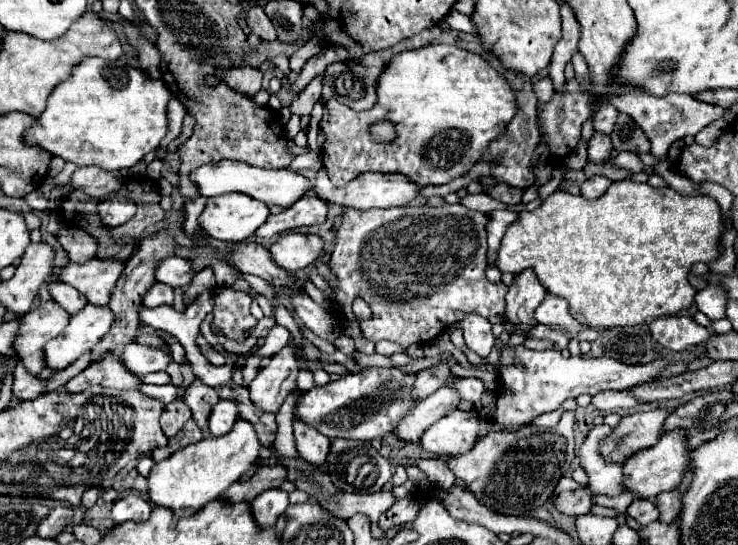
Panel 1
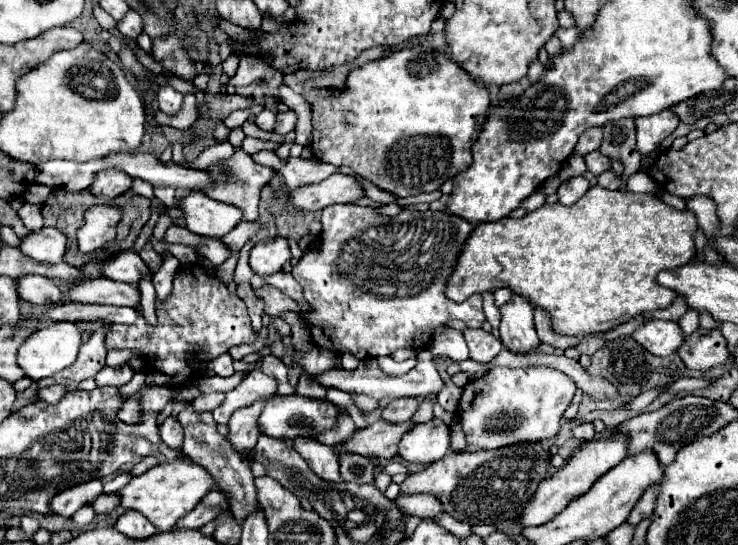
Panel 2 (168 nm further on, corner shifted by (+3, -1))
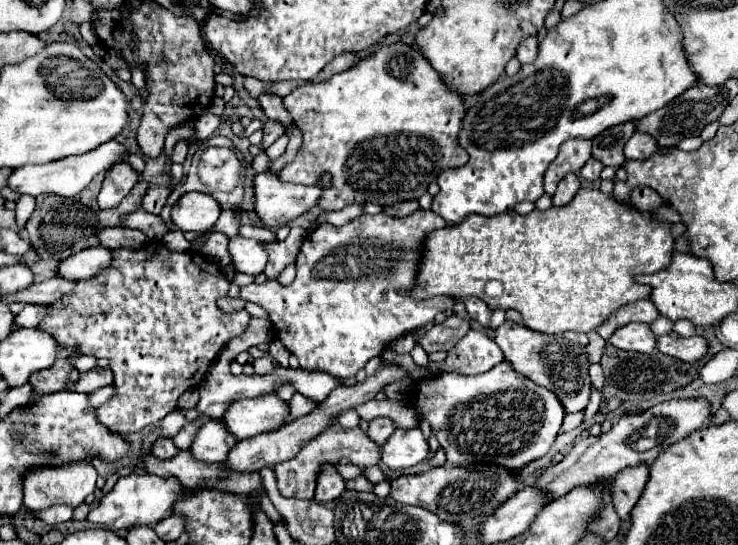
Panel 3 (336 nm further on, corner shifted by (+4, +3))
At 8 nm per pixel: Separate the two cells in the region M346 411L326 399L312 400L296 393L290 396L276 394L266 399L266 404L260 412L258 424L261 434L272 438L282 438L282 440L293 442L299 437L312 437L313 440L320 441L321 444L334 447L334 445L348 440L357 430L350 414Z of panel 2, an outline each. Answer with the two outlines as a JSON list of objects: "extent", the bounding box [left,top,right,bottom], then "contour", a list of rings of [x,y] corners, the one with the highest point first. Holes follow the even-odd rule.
[{"extent":[258,393,341,442],"contour":[[[296,393],[290,396],[276,394],[266,399],[266,404],[260,412],[258,424],[261,434],[293,442],[299,437],[312,437],[320,435],[324,431],[331,431],[331,428],[337,424],[341,414],[341,408],[326,399],[312,400]]]},{"extent":[312,410,357,447],"contour":[[[342,410],[337,424],[335,427],[331,428],[331,431],[324,431],[320,435],[312,436],[312,439],[331,447],[348,440],[348,438],[356,432],[357,427],[354,425],[350,414],[346,411],[347,410]]]}]

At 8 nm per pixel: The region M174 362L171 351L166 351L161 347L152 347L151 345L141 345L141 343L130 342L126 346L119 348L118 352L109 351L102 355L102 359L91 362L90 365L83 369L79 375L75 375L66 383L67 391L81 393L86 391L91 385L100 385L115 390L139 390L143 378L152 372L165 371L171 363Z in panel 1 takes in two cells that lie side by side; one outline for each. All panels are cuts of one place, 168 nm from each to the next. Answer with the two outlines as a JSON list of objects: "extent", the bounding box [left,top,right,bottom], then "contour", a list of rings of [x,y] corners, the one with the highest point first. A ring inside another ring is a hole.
[{"extent":[118,342,174,379],"contour":[[[136,342],[120,347],[118,354],[124,366],[142,379],[152,372],[165,371],[174,362],[171,351]]]},{"extent":[66,351,144,393],"contour":[[[109,351],[102,359],[91,362],[79,375],[75,375],[66,383],[67,391],[81,393],[91,385],[100,385],[115,390],[139,390],[144,380],[135,376],[124,366],[118,352]]]}]

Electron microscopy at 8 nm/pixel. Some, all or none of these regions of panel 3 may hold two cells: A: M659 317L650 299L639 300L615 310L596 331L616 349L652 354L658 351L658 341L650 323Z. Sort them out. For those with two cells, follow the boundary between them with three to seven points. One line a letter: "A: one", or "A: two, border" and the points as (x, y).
A: two, border (649, 323), (643, 321), (626, 323), (619, 327), (608, 338), (608, 341)

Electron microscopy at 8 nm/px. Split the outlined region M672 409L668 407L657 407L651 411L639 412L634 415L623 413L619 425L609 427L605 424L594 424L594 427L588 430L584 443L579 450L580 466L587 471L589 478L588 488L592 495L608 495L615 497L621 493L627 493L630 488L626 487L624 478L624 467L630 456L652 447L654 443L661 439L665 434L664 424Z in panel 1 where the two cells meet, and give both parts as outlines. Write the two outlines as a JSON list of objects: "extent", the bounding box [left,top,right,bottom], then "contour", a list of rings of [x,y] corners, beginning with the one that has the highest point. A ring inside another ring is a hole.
[{"extent":[601,407,672,460],"contour":[[[657,407],[634,415],[623,413],[613,434],[601,446],[601,454],[609,460],[623,460],[624,456],[652,447],[665,434],[664,424],[672,409]]]},{"extent":[579,424,630,497],"contour":[[[594,424],[594,427],[588,430],[584,443],[579,450],[580,466],[587,471],[589,478],[588,488],[592,491],[592,495],[608,495],[615,497],[621,493],[627,493],[630,488],[626,487],[626,479],[624,478],[624,467],[630,456],[624,456],[623,460],[609,460],[601,454],[601,446],[607,442],[608,437],[613,434],[614,428],[605,424]]]}]

